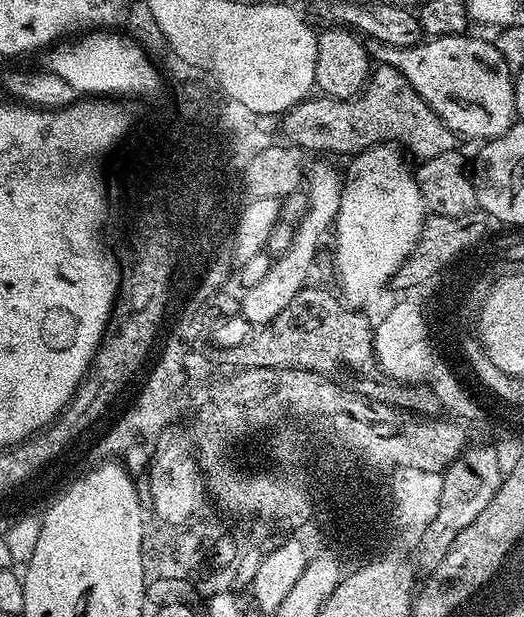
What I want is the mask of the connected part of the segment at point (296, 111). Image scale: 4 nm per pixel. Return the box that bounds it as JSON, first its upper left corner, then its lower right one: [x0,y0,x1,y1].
[283,64,458,162]

